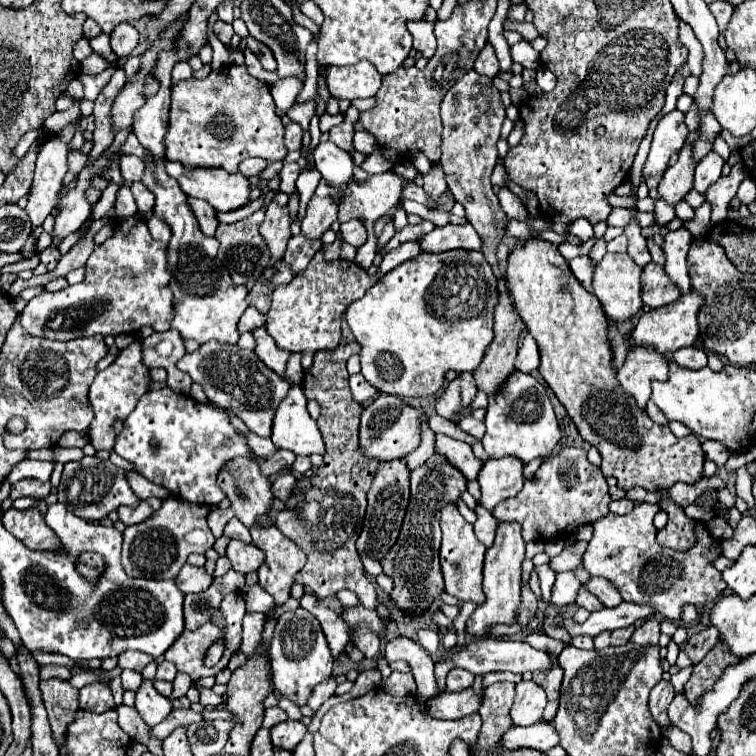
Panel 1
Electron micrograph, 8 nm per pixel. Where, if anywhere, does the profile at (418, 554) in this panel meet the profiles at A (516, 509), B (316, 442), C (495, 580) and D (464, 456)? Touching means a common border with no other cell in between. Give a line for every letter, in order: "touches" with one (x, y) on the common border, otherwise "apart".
A: apart
B: apart
C: apart
D: touches (452, 464)

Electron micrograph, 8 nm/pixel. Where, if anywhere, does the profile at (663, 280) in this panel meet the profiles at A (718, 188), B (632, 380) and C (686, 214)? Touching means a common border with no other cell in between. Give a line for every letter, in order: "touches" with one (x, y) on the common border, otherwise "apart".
A: apart
B: apart
C: apart

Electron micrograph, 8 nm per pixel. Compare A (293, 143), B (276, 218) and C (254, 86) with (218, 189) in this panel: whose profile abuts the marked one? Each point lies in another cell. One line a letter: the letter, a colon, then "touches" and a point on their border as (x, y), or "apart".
A: apart
B: apart
C: touches (201, 168)

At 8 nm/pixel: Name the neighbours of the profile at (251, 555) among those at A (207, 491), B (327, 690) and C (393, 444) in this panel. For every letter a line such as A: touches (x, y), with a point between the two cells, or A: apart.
A: apart
B: apart
C: apart

